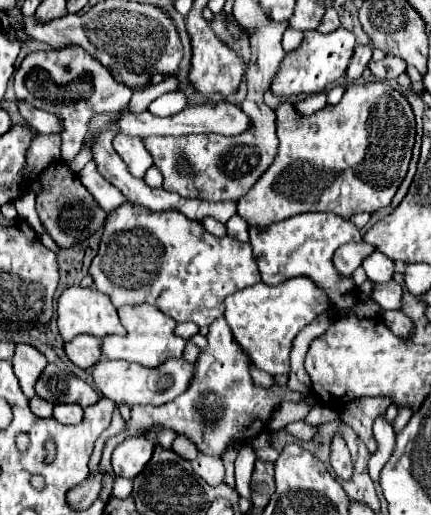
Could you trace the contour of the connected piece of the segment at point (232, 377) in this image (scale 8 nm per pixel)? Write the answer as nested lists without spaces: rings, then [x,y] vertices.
[[[215,319],[209,325],[207,333],[209,345],[199,353],[195,361],[195,377],[187,391],[179,395],[177,399],[165,403],[165,405],[133,405],[131,407],[131,419],[127,421],[127,429],[105,441],[103,449],[103,459],[101,459],[101,469],[103,473],[111,473],[109,463],[111,463],[111,453],[113,449],[125,441],[127,437],[141,435],[143,431],[149,431],[153,425],[161,425],[165,429],[175,431],[177,435],[185,435],[191,443],[195,443],[199,453],[211,455],[211,457],[223,457],[223,453],[233,447],[233,445],[245,445],[253,441],[261,431],[267,429],[273,411],[285,403],[285,401],[307,401],[307,393],[291,391],[289,387],[257,387],[251,381],[249,375],[249,359],[239,349],[239,343],[235,341],[227,321]]]

